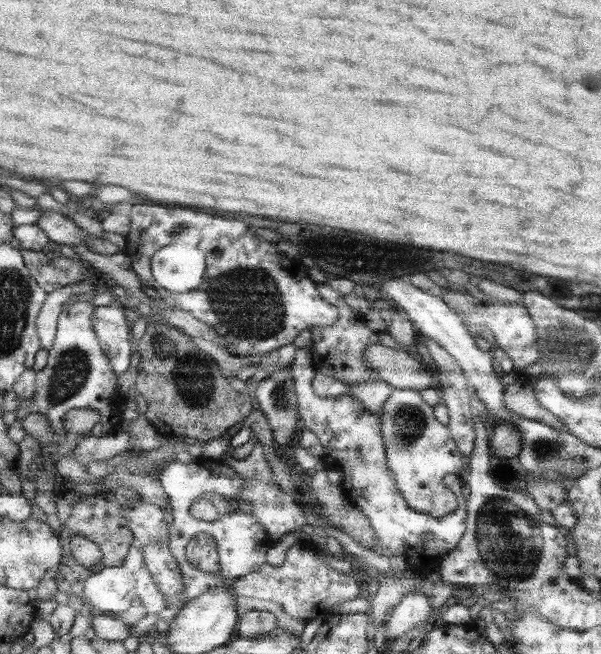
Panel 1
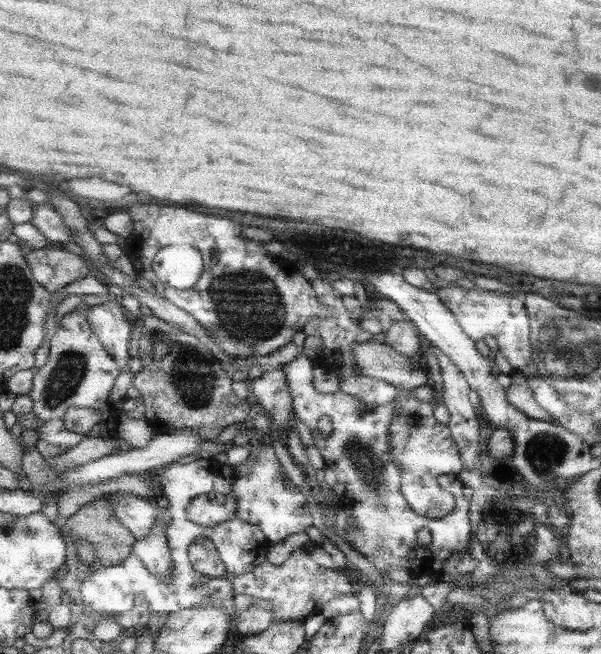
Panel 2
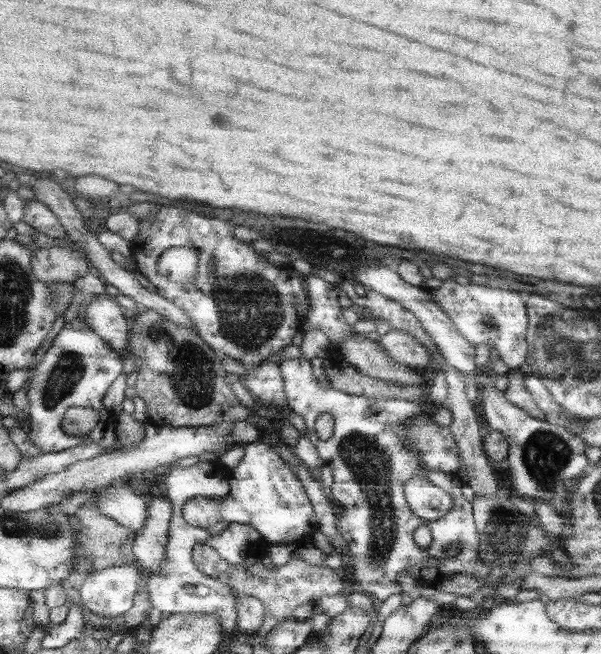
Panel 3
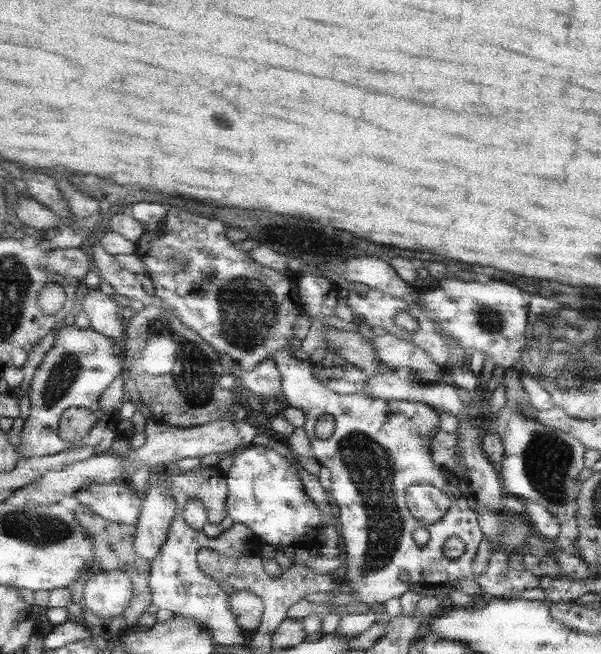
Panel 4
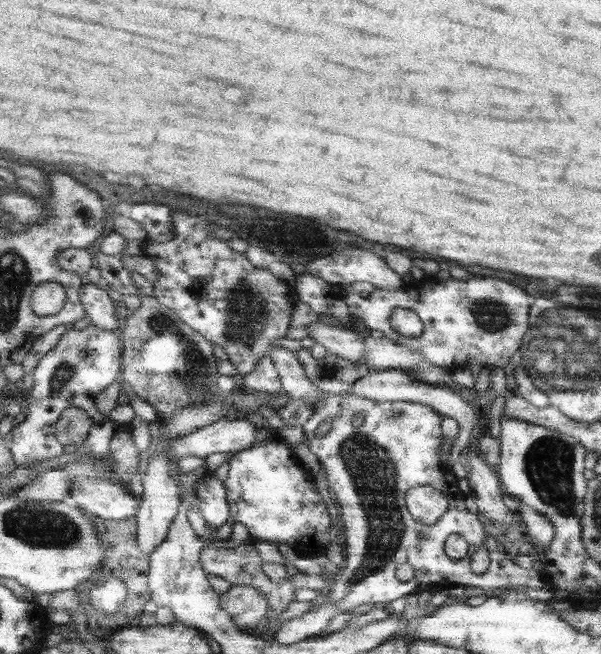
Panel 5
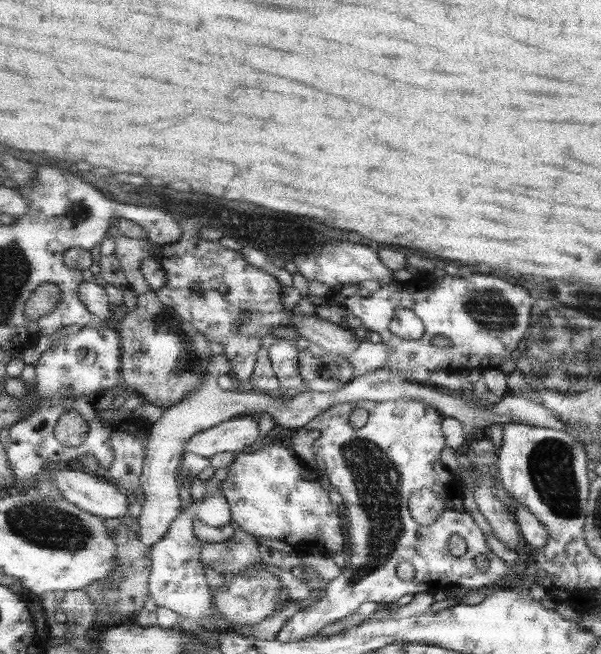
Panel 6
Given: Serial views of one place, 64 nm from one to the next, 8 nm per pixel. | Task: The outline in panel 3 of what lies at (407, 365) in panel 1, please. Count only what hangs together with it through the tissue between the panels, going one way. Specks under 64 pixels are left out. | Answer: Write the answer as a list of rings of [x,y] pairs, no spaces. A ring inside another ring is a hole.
[[[358,335],[342,340],[341,352],[350,364],[356,366],[366,376],[387,381],[398,387],[425,385],[416,370],[392,359],[378,341]]]

